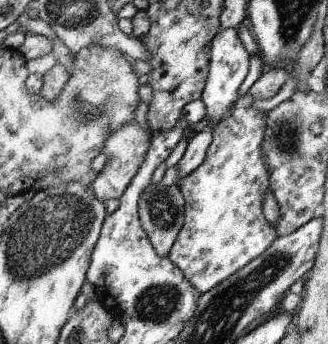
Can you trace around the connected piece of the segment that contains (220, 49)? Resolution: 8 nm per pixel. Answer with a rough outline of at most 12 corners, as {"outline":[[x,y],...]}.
{"outline":[[238,28],[217,32],[201,96],[211,126],[237,99],[249,54]]}

